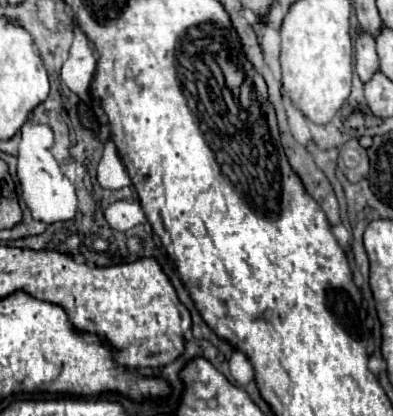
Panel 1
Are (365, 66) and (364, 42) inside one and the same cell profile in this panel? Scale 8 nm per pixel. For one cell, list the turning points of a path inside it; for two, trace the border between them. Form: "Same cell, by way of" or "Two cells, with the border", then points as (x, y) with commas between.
Same cell, by way of (368, 62)

